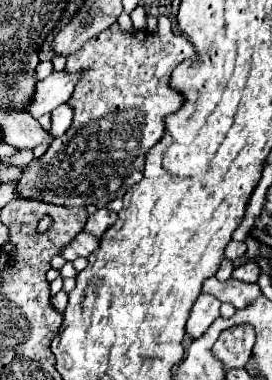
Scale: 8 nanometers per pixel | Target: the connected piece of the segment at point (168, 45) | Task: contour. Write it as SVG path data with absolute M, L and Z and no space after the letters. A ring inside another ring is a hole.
M159 17L157 33L121 33L115 23L111 29L105 29L105 33L99 33L99 37L87 41L79 53L71 53L71 57L67 57L65 71L85 71L69 99L69 105L75 109L75 119L69 131L55 139L41 159L35 159L27 169L23 169L23 175L17 181L17 195L65 207L103 207L113 199L121 199L127 189L141 179L147 151L157 145L165 133L165 117L183 107L183 95L171 89L169 79L173 69L193 55L195 47L191 41L179 31L173 31L167 17Z

